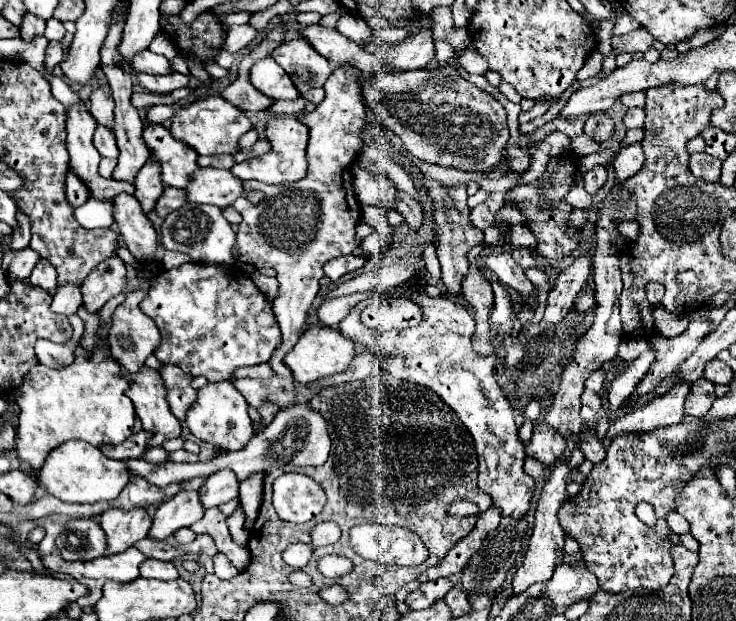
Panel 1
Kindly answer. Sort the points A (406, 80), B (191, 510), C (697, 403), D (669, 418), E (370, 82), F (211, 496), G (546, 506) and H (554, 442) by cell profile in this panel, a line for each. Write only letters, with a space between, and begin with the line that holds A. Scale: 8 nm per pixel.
A E
B
C
D
F
G
H

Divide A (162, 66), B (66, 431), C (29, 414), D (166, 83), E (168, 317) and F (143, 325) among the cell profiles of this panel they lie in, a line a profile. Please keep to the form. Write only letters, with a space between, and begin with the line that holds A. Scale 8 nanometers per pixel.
A
B C
D
E
F

